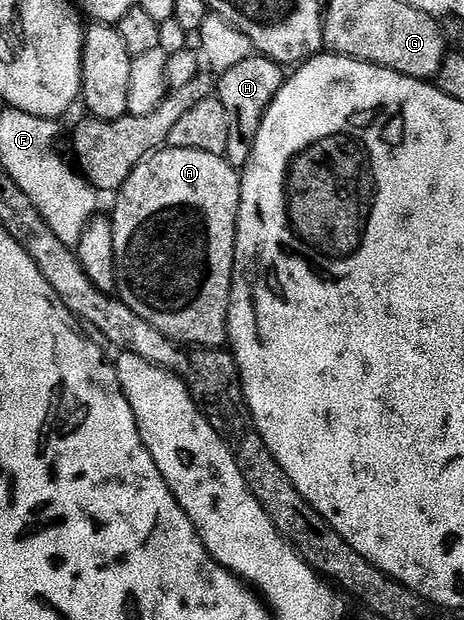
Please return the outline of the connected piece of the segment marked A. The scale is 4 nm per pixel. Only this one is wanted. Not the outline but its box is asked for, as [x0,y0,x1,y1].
[110,147,242,348]

